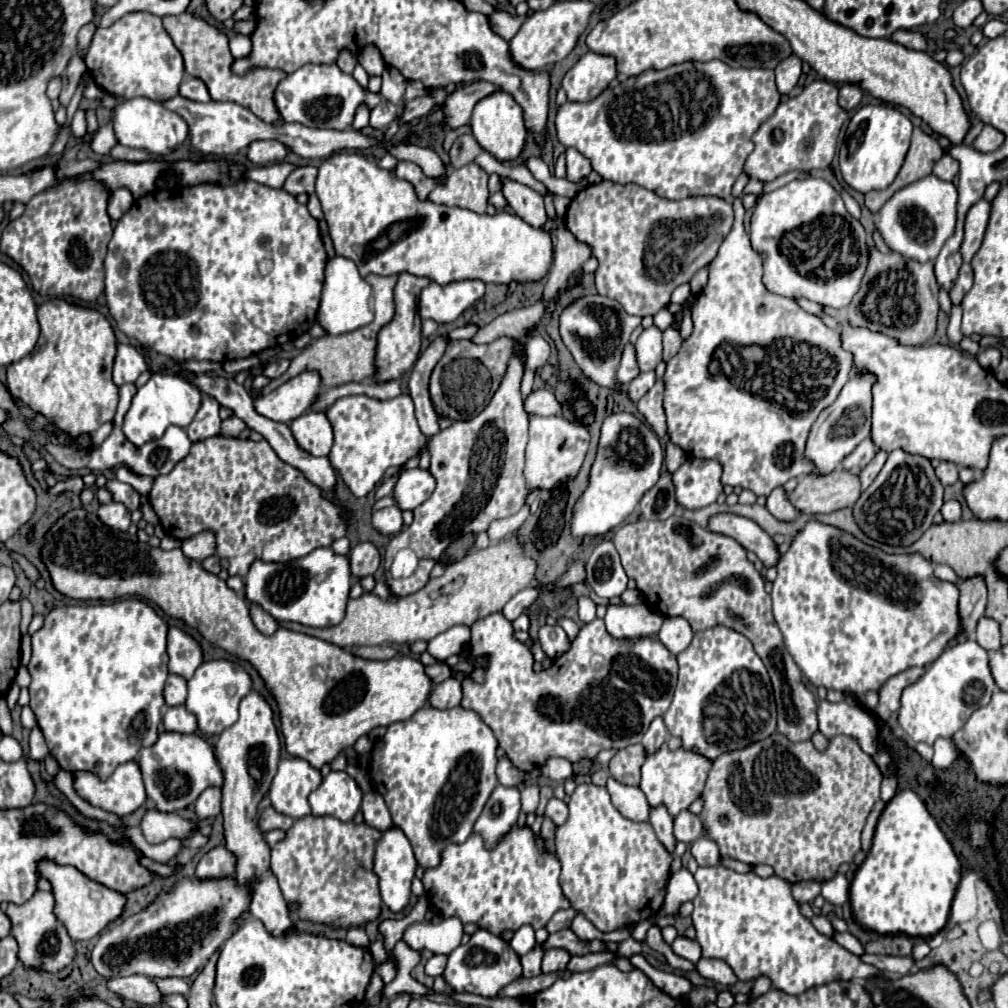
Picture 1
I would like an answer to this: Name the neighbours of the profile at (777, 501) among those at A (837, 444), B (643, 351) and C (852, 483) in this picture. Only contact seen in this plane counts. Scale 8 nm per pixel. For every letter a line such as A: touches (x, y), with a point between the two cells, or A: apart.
A: apart
B: apart
C: touches (791, 503)

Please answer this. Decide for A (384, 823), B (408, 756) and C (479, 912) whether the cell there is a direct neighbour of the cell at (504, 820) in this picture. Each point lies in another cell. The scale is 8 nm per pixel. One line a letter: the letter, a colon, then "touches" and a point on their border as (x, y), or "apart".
A: apart
B: touches (483, 807)
C: touches (496, 843)

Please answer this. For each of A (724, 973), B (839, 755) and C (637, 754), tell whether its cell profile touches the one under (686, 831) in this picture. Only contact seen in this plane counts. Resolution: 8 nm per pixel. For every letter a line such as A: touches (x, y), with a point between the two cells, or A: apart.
A: apart
B: touches (702, 824)
C: apart

